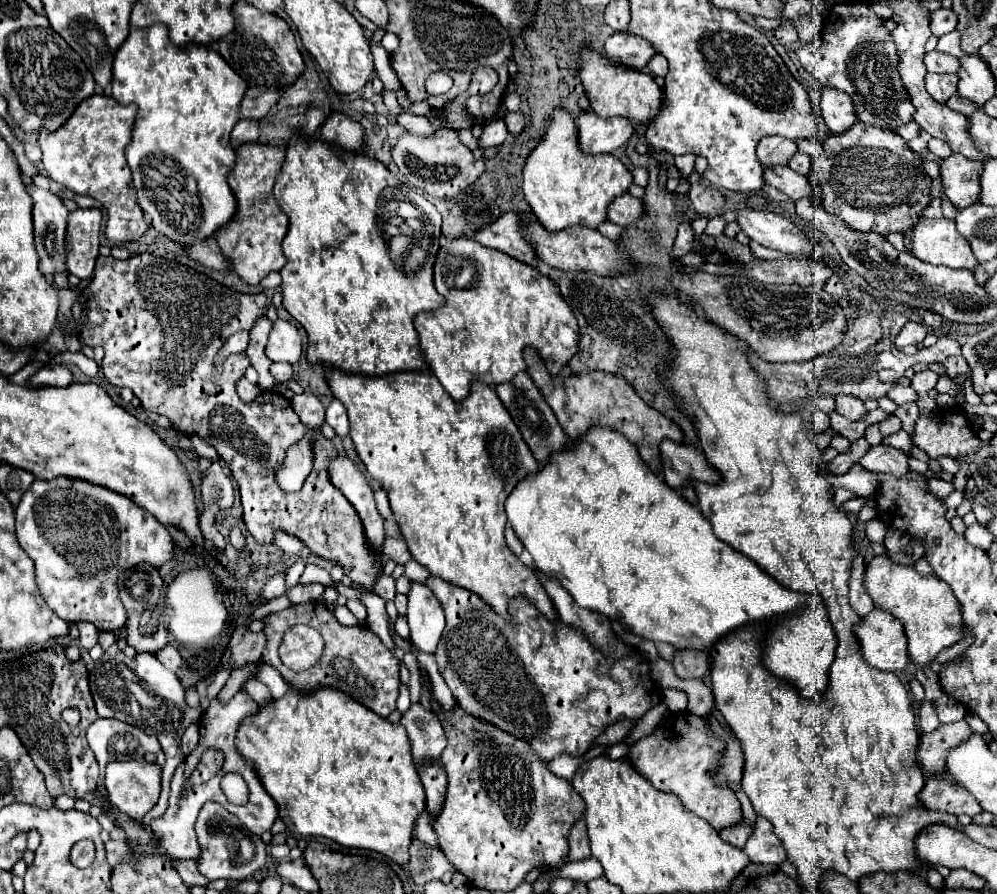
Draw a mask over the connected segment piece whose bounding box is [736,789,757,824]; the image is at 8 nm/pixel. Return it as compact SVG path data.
M739 789L736 792L736 797L741 803L743 816L746 818L748 822L753 822L752 824L755 824L754 822L756 822L757 815L746 793L742 789Z

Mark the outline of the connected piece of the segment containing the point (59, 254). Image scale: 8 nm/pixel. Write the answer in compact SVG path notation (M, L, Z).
M30 185L30 195L34 201L34 241L40 257L40 271L50 279L54 271L64 269L64 233L68 209L62 201L46 189Z

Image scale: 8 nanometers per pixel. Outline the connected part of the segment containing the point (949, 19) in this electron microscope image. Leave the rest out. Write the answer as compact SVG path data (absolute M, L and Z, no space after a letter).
M938 9L930 13L930 31L936 37L942 37L946 33L952 33L956 29L956 15L952 9Z

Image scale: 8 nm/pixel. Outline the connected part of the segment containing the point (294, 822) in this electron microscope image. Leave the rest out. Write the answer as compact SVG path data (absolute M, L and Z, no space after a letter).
M292 689L278 701L272 701L266 707L260 707L258 715L248 717L242 721L240 729L238 729L238 739L236 739L238 751L256 765L256 771L260 775L260 781L264 785L264 789L270 793L272 799L278 799L282 803L280 809L280 817L286 823L286 829L294 835L302 835L302 837L326 837L330 841L336 841L342 847L350 847L350 849L366 849L366 851L374 851L374 853L382 853L384 857L392 859L396 865L406 865L408 863L408 851L414 839L414 825L416 819L422 815L422 811L426 809L426 795L420 783L420 777L416 773L416 765L412 763L412 753L410 753L410 741L406 735L406 729L400 723L390 723L382 717L378 717L376 713L370 713L370 709L366 709L364 705L360 705L358 701L354 701L352 697L346 697L342 691L334 691L334 689L318 689L310 695L300 695L298 691L294 693Z

